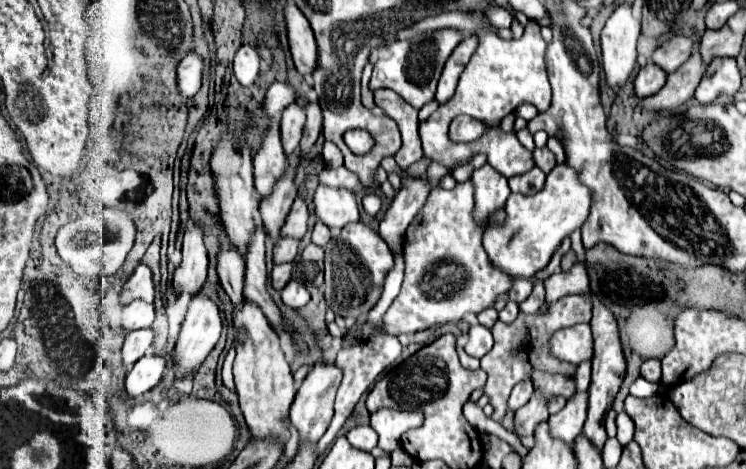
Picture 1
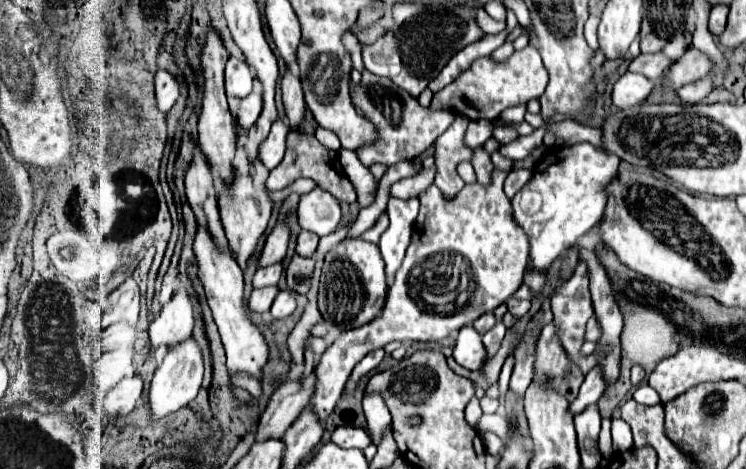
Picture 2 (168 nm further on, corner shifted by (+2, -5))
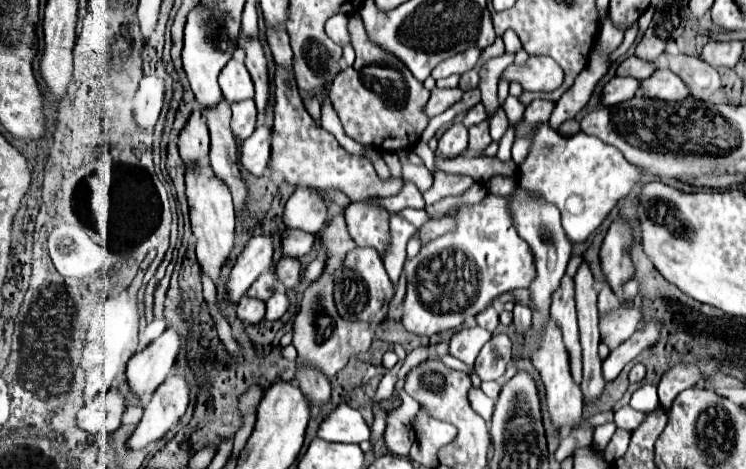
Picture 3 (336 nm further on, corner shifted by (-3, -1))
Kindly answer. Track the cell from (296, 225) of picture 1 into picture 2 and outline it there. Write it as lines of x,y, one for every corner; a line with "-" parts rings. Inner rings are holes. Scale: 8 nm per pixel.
278,223
272,233
266,237
266,243
262,247
262,253
258,257
258,267
268,267
272,263
280,263
286,257
288,249
288,227
284,223

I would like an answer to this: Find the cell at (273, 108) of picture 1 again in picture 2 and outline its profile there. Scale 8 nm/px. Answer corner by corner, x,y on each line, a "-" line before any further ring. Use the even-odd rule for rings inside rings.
252,91
248,97
244,97
240,101
240,107
238,107
238,113
236,113
238,125
242,129
250,129
256,123
260,111
262,111
262,93
260,91

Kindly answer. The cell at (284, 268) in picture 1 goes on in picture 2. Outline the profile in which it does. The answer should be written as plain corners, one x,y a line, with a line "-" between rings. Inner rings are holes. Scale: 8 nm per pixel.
264,287
264,289
254,289
250,299
248,299
248,309
256,313
266,313
278,293
278,287

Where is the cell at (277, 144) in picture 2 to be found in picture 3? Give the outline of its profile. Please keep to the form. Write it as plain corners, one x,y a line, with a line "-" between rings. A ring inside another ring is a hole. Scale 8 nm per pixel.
261,125
249,139
243,141
241,165
255,177
261,177
267,169
269,159
271,159
271,129
267,125

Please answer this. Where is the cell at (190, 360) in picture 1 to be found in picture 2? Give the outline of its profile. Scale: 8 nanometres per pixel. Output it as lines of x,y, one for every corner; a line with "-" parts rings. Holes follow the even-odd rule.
190,337
184,343
176,345
162,361
160,369
156,369
154,379
150,383
150,393
148,393
148,405
150,405
150,417
152,421
160,421
168,417
170,413
186,407
192,399
196,399
200,383
202,383
202,353
198,349
198,343

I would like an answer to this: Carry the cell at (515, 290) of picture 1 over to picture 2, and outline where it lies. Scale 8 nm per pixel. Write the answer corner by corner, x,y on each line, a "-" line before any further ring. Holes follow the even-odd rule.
510,297
510,299
506,301
506,305
508,305
508,311
510,311
514,317
522,317
522,315
526,315
528,309
530,309
530,301
520,301
520,299
514,299
514,297

